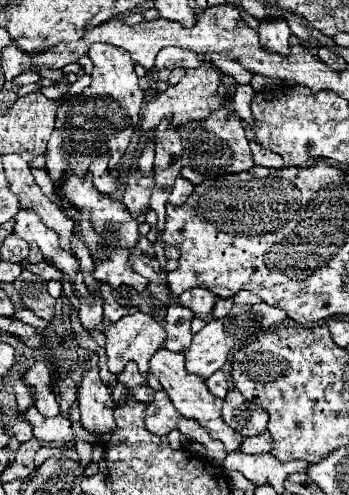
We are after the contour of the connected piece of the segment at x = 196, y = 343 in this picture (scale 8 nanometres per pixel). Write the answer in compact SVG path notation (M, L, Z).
M259 303L259 305L235 305L233 311L223 317L223 319L211 319L199 333L195 333L191 347L185 351L185 359L187 359L187 371L201 375L203 379L211 377L217 369L221 369L229 357L229 353L237 347L243 345L243 341L251 335L255 335L255 331L273 327L273 325L283 325L287 321L287 315L283 309L277 309L273 305L267 303Z

